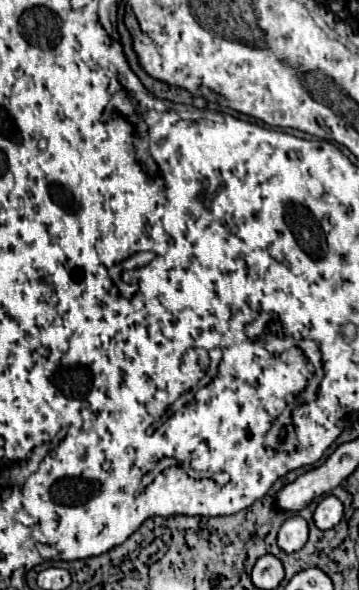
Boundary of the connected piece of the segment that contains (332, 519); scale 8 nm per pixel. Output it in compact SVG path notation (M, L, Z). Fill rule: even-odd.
M328 494L324 496L324 500L318 504L316 512L314 512L314 522L320 530L328 530L332 526L336 526L342 520L342 502Z

